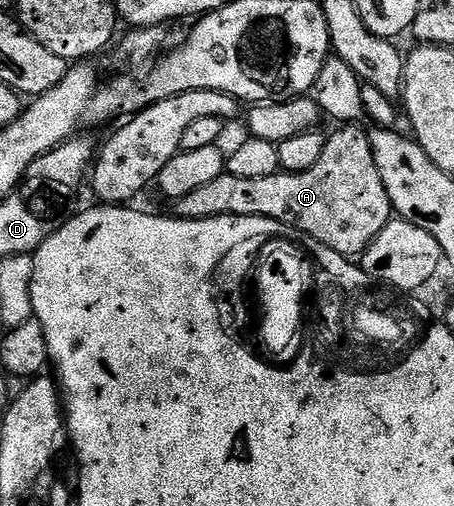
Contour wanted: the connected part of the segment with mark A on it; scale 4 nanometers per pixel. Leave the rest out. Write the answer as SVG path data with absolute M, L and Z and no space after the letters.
M358 125L339 126L339 131L327 138L324 153L320 153L320 161L316 161L312 169L259 178L232 177L224 173L208 181L208 185L200 185L200 189L192 189L192 193L177 199L173 204L173 214L180 219L211 219L225 215L275 219L328 245L328 249L336 249L336 253L347 257L361 256L392 222L392 208L388 189L384 189L384 181L380 177L380 169L376 169L376 157L372 157L369 134L360 128Z

